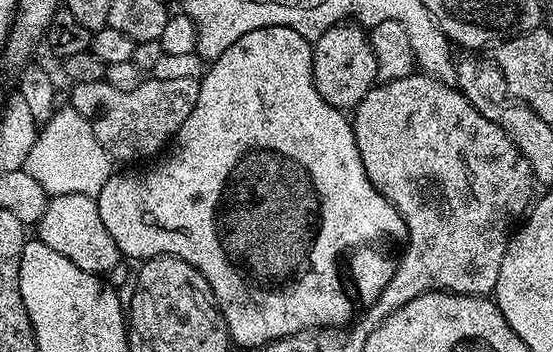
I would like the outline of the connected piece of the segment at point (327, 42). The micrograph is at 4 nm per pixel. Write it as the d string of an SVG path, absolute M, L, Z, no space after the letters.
M343 21L328 29L313 40L314 48L314 84L328 101L328 105L339 109L353 109L370 92L378 79L376 57L372 53L370 36L359 24Z

